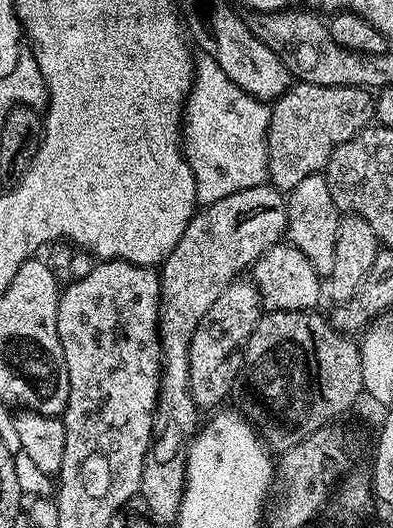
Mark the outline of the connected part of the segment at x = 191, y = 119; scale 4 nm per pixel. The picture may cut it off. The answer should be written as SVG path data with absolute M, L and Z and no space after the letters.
M204 53L194 63L194 82L186 97L182 120L182 152L196 180L196 196L202 206L211 206L232 192L261 186L270 177L268 172L268 128L271 107L261 98L254 98L240 84L228 80L224 68Z

